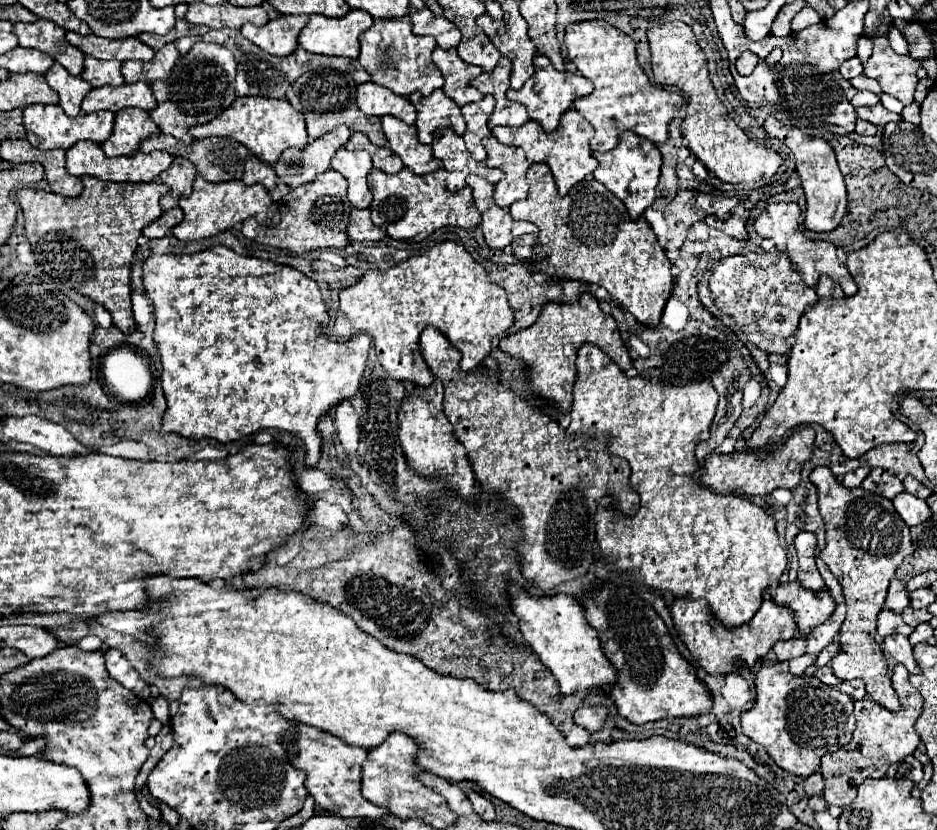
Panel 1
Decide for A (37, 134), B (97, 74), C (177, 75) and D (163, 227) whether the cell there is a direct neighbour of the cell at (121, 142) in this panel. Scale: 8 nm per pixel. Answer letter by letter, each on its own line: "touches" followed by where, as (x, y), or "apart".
A: touches (112, 130)
B: apart
C: touches (154, 122)
D: apart

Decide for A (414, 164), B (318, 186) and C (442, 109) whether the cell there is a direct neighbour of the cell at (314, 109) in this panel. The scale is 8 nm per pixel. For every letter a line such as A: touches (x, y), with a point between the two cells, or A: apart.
A: touches (383, 132)
B: apart
C: apart

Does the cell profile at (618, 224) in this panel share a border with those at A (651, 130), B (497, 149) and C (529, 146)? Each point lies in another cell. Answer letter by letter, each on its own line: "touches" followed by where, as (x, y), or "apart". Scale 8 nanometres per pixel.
A: apart
B: touches (528, 188)
C: touches (554, 178)

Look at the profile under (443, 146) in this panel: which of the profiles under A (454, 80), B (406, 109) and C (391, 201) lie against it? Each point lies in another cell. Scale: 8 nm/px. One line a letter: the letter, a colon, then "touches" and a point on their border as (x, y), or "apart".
A: apart
B: apart
C: touches (446, 180)

